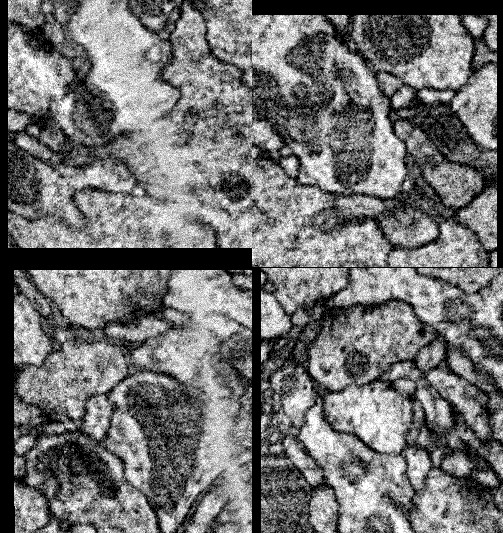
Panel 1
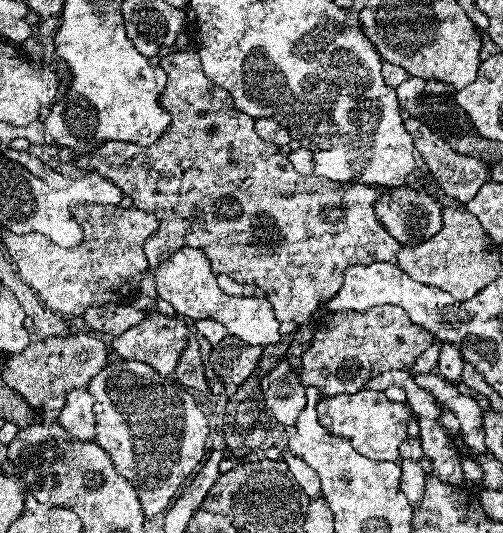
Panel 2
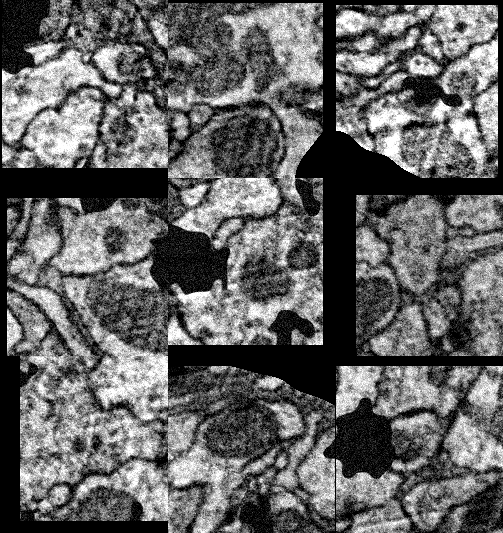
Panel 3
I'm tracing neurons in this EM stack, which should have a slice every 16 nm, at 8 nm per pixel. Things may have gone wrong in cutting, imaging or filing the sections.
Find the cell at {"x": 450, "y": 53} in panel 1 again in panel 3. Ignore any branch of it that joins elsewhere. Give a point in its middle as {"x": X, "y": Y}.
{"x": 234, "y": 155}

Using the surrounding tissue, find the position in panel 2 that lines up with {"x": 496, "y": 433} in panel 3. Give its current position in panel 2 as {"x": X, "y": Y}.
{"x": 369, "y": 138}

